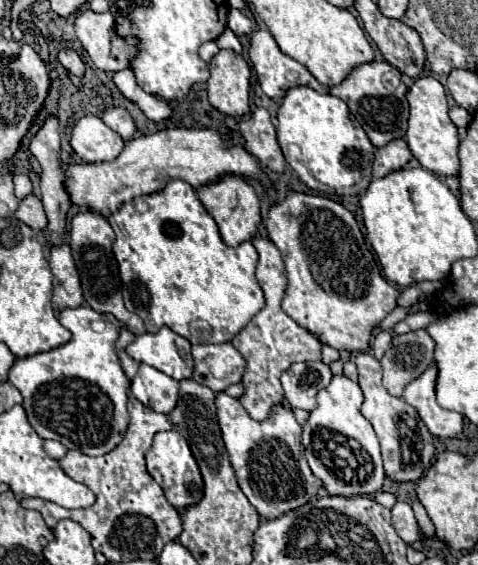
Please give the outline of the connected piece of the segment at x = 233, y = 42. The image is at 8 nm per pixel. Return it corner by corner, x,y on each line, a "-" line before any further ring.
229,28
217,38
217,46
219,46
219,48
229,48
229,50
233,50
233,52
237,52
237,54
243,52
239,38
237,38

